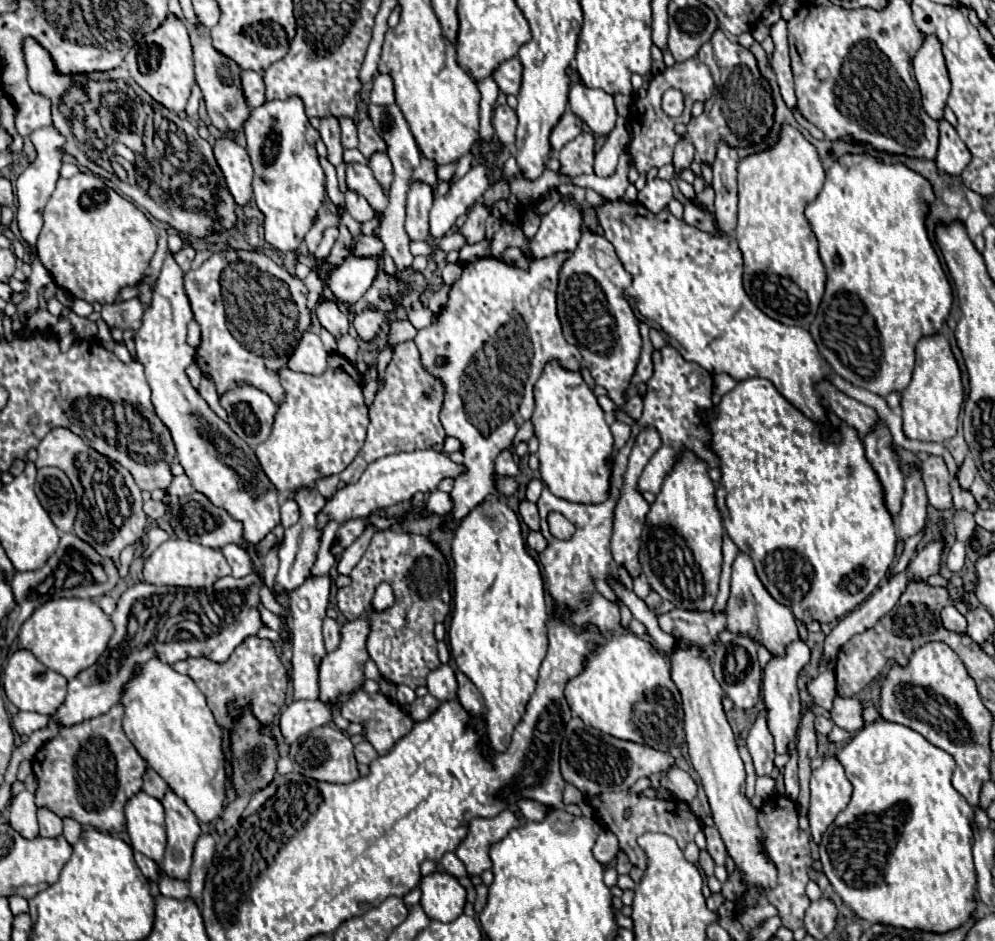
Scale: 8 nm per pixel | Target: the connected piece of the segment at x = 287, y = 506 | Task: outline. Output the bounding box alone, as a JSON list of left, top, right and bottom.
[280,500,300,528]

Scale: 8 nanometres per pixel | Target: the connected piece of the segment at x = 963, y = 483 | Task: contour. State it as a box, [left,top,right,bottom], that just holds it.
[958,456,978,490]

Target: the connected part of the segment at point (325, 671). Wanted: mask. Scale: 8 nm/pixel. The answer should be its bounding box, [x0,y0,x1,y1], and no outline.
[318,618,370,700]

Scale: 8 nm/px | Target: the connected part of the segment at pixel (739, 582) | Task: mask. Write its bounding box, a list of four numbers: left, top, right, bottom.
[726,552,798,656]

